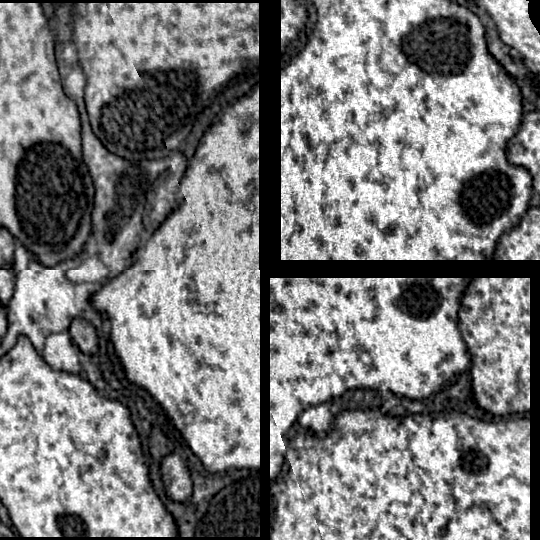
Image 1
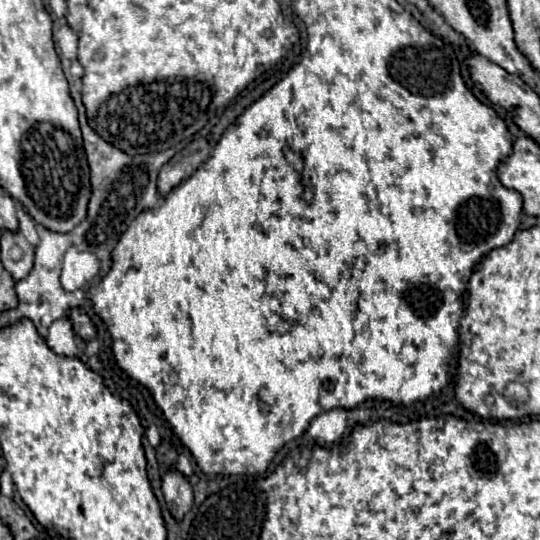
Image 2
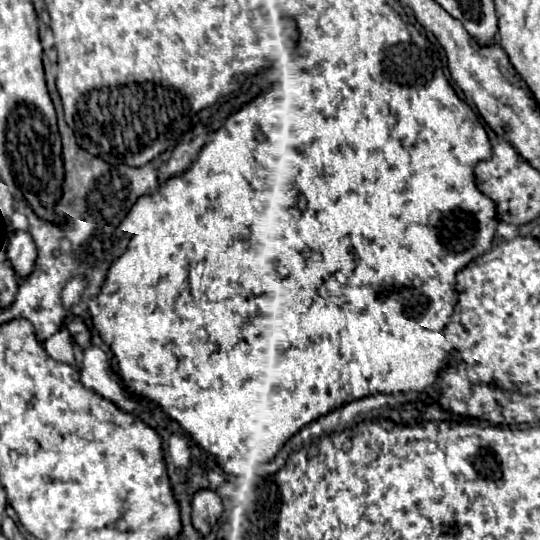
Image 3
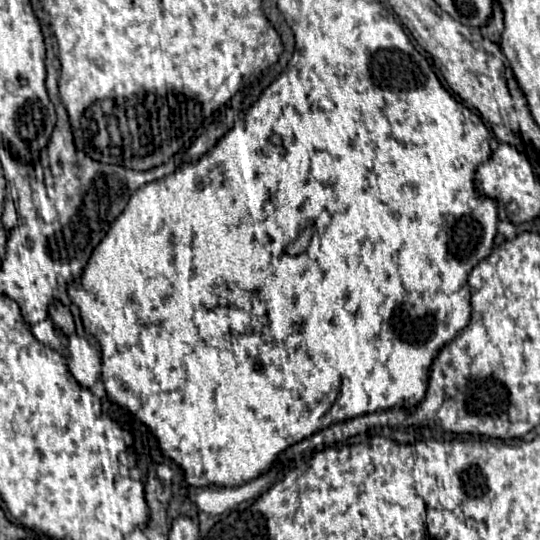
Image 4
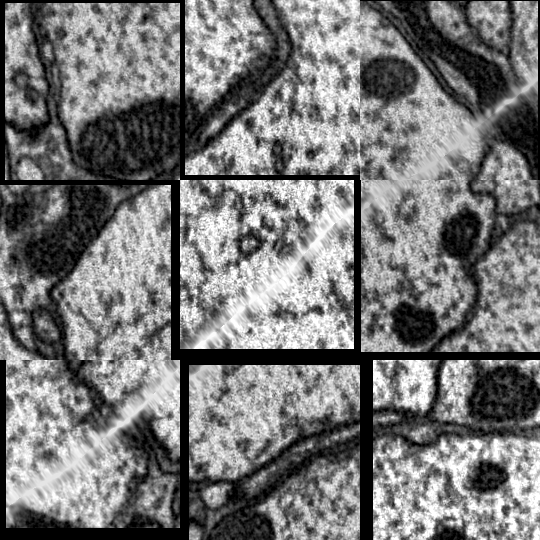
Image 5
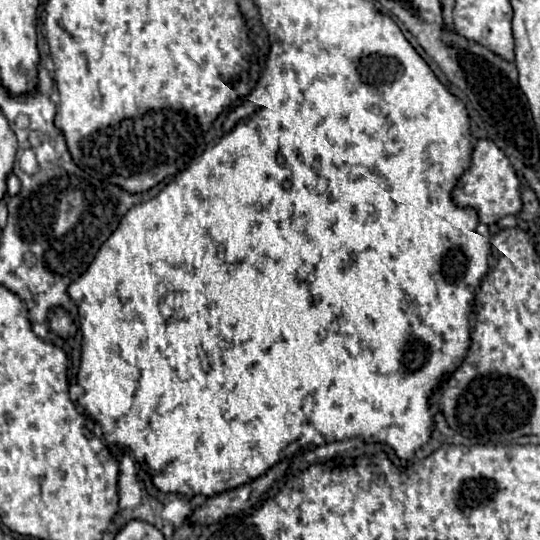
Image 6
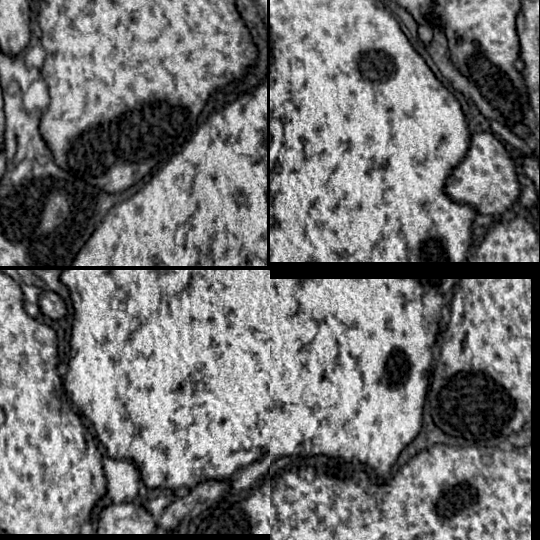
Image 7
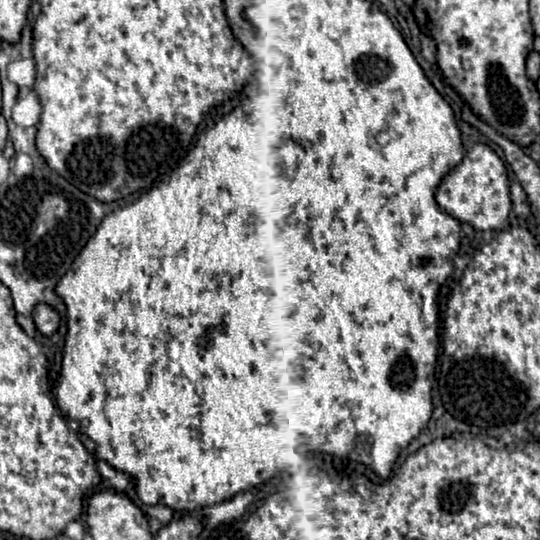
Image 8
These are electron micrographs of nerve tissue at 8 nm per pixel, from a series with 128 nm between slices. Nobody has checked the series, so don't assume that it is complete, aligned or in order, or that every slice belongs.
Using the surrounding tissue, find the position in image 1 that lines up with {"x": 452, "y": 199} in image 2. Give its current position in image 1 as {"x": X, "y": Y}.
{"x": 455, "y": 181}

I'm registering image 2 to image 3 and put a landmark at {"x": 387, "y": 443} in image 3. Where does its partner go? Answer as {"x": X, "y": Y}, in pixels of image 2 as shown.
{"x": 385, "y": 452}

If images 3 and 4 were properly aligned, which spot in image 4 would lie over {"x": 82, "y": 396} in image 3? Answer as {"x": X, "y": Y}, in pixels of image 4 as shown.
{"x": 72, "y": 385}

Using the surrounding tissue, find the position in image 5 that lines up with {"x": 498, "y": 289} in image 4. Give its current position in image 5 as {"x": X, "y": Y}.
{"x": 504, "y": 277}

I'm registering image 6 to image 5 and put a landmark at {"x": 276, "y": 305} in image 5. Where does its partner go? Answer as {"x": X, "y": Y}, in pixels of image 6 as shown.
{"x": 287, "y": 326}

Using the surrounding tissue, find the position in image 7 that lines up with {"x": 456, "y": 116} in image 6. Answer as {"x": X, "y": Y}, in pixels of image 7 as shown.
{"x": 459, "y": 110}

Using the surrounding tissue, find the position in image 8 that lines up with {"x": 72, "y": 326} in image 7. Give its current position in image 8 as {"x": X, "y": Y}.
{"x": 68, "y": 342}

